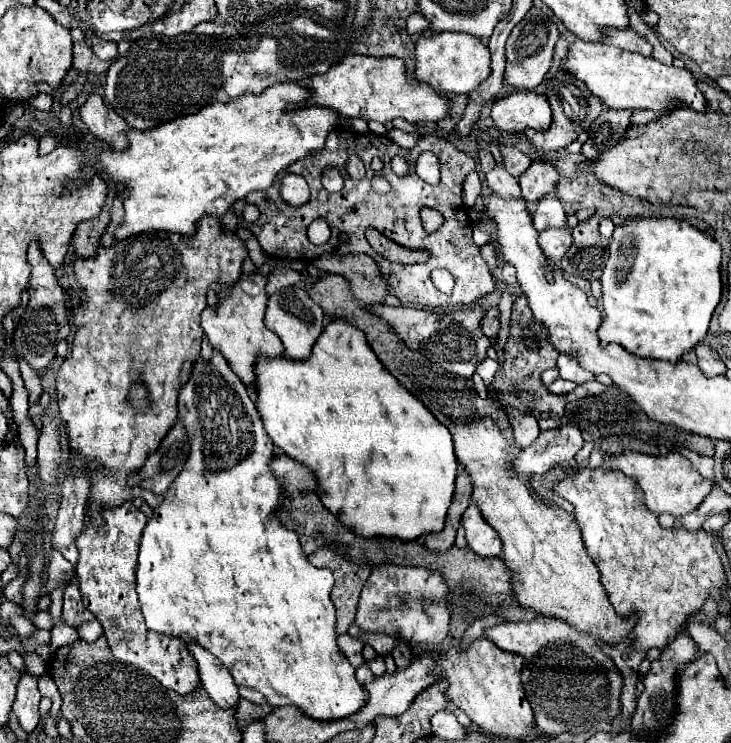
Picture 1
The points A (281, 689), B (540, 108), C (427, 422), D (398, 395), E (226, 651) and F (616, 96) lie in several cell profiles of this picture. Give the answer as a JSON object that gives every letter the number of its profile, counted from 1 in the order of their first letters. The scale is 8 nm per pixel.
{"A":1,"B":2,"C":3,"D":3,"E":1,"F":4}

